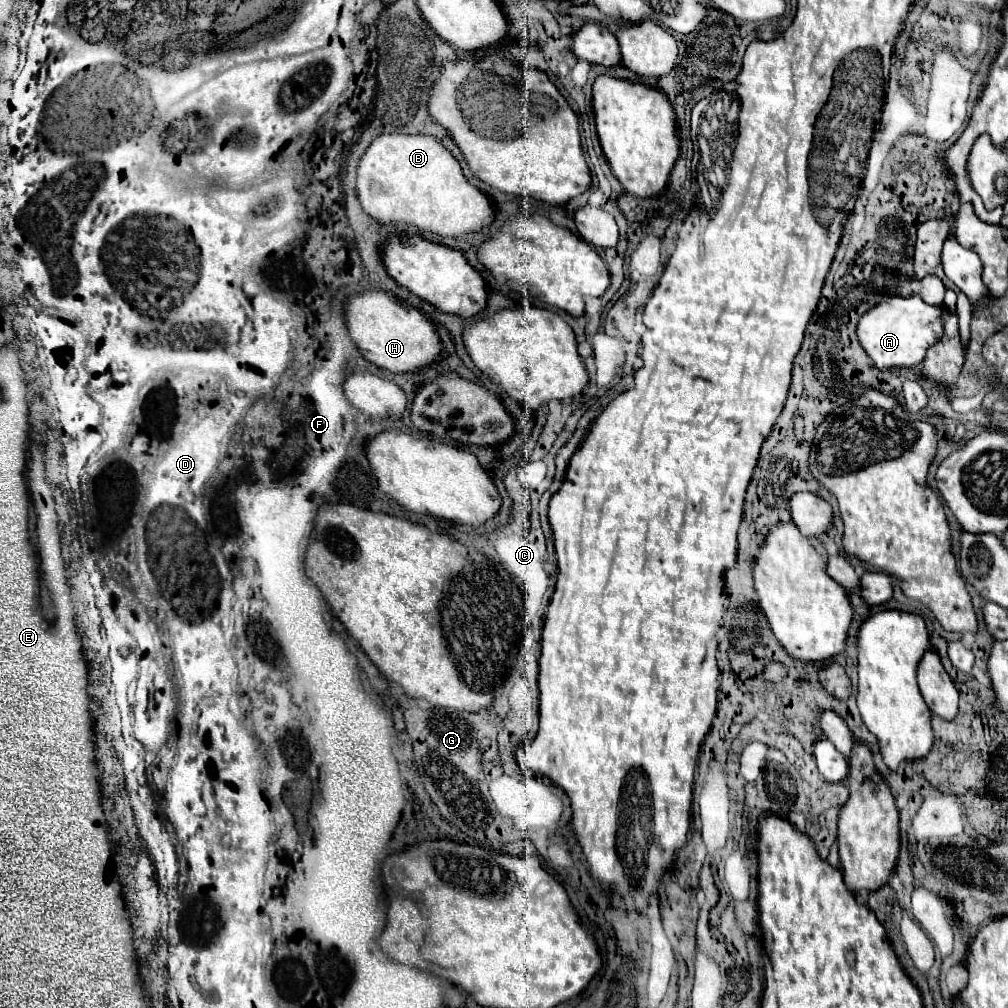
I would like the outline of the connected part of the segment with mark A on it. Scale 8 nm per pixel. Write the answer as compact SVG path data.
M893 296L871 308L857 326L857 336L865 352L873 358L877 368L911 368L925 360L925 352L929 346L937 344L943 334L943 306L929 306L921 296L901 298Z

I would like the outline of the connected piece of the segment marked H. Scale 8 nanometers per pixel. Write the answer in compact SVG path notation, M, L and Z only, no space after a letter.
M367 290L353 296L347 302L345 322L363 358L383 370L397 374L413 372L435 362L441 354L441 342L435 326L417 308L403 306L403 302L389 292Z

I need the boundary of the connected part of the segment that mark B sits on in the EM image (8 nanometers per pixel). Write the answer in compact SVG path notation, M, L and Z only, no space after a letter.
M383 134L371 142L357 168L357 198L363 210L381 224L409 224L439 236L459 238L469 232L481 232L493 222L491 200L471 186L453 154L433 136L425 134Z

